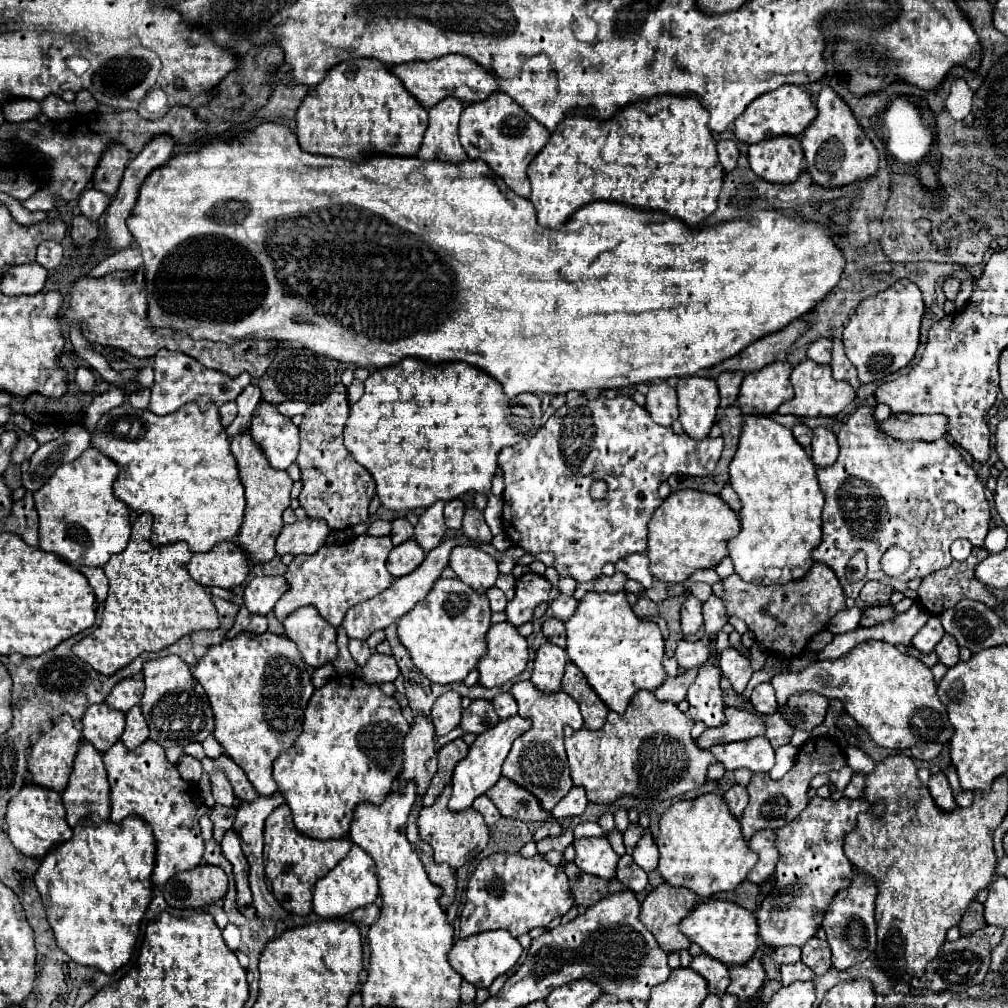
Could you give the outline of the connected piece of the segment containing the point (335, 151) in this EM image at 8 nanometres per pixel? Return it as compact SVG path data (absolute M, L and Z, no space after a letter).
M349 59L337 67L331 67L325 79L307 93L301 101L297 115L297 139L301 149L317 155L343 157L353 161L363 161L365 155L385 153L385 155L417 155L421 147L423 133L427 129L427 109L417 103L417 99L405 89L405 85L391 73L387 65L377 59Z

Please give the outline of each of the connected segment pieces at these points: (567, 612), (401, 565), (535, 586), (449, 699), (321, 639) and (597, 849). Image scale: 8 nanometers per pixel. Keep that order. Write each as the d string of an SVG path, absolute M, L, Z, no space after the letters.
M559 593L559 595L553 599L553 603L551 603L551 613L553 613L557 619L567 621L567 619L577 611L577 605L579 605L579 601L577 601L575 597L569 597L569 595L565 595L565 593Z
M409 539L393 547L387 559L387 569L393 577L403 577L415 571L423 563L423 559L425 559L425 551L421 549L421 545L415 543L415 539Z
M525 573L517 579L517 589L515 589L515 599L507 603L507 619L519 627L525 621L533 619L533 611L539 603L549 601L549 591L551 583L537 575L537 573Z
M447 691L441 695L433 709L431 709L431 721L435 725L435 735L447 735L451 729L459 725L461 719L461 697L455 691Z
M299 607L299 611L293 611L285 617L283 627L285 635L297 643L303 661L309 667L323 667L337 657L337 629L325 623L325 619L317 615L317 609Z
M593 837L593 839L579 839L573 843L575 845L575 865L589 873L597 875L601 879L613 879L619 855L613 851L607 839L603 837Z

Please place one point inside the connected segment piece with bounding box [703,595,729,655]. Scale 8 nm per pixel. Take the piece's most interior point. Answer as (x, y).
(713, 609)

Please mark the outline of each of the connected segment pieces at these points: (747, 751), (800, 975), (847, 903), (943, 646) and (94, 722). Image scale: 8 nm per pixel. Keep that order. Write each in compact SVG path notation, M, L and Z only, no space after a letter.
M765 737L715 745L709 751L729 771L735 771L739 767L747 767L751 771L771 771L775 765L775 749Z
M799 961L799 963L791 963L791 965L781 965L781 977L783 977L781 979L783 985L791 985L795 981L811 981L815 975L807 965L803 965Z
M853 871L851 885L845 891L837 893L829 907L823 911L823 929L827 935L827 943L833 951L833 967L835 969L849 969L857 963L863 963L877 947L875 941L875 911L873 903L877 897L877 887L865 879L865 875L857 875Z
M945 633L943 639L937 643L935 647L935 653L939 655L939 661L947 667L953 667L957 661L959 661L959 647L957 647L957 641L953 639L953 635Z
M107 703L91 705L83 719L83 739L93 743L99 753L105 753L113 743L119 741L125 729L125 713L109 707Z

